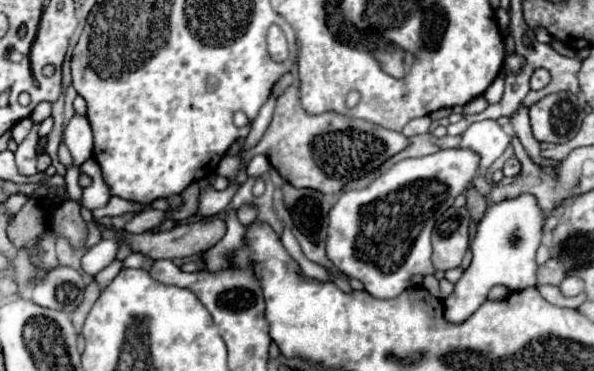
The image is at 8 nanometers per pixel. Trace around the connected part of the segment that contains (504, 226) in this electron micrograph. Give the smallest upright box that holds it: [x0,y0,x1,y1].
[444,194,544,324]

